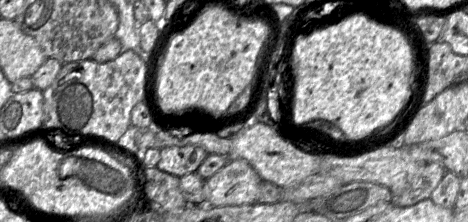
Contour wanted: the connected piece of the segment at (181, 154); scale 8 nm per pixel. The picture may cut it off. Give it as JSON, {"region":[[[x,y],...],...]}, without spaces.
{"region":[[[192,145],[164,147],[160,152],[156,167],[177,177],[196,172],[209,155],[202,147]]]}

